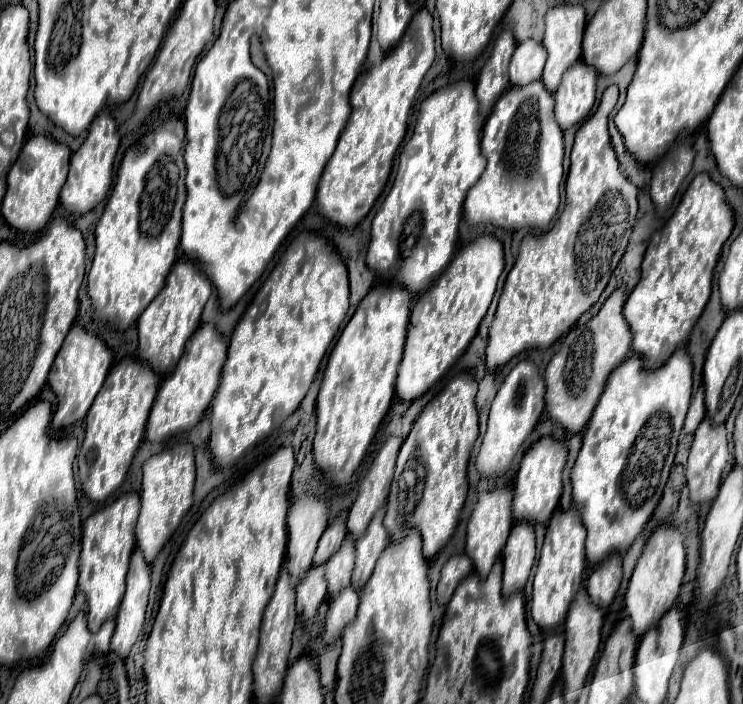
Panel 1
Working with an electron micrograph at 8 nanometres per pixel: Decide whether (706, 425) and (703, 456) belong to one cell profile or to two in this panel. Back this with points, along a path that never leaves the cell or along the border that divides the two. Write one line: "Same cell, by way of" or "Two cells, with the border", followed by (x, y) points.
Same cell, by way of (704, 441)

